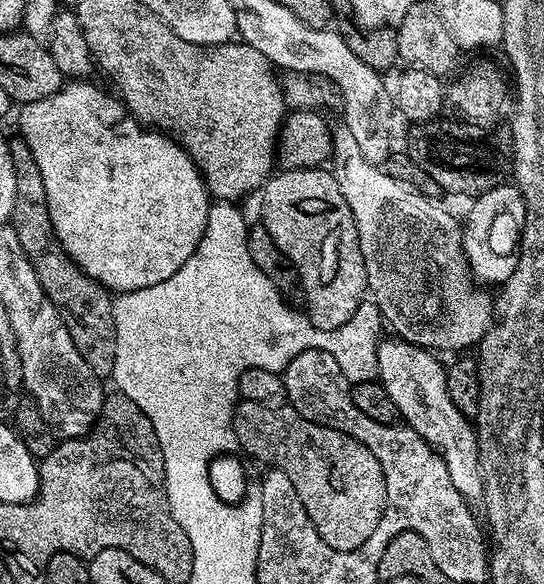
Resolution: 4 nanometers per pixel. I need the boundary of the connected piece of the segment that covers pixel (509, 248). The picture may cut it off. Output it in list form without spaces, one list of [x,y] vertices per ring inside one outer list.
[[[497,185],[471,200],[468,220],[462,223],[462,246],[473,280],[503,285],[518,265],[520,234],[524,224],[522,193],[514,185]]]

